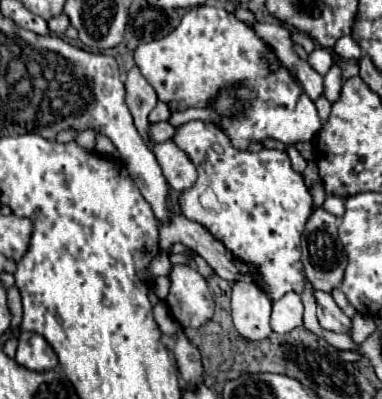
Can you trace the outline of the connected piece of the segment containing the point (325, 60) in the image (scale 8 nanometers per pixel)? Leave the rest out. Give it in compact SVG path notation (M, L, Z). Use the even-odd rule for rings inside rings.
M314 49L310 55L308 55L308 63L312 65L314 71L318 71L320 75L326 75L326 71L332 67L332 55L328 49Z

